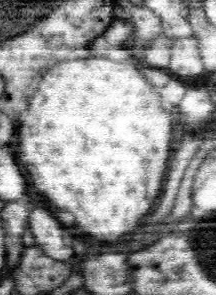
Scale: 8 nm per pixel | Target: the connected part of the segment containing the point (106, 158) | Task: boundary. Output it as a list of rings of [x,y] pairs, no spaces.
[[[89,56],[79,58],[77,61],[62,61],[59,62],[59,65],[51,65],[51,71],[41,79],[37,93],[33,95],[33,99],[28,103],[27,115],[24,115],[25,119],[21,120],[23,123],[18,122],[19,147],[17,147],[17,161],[25,163],[21,167],[27,171],[31,183],[35,185],[37,191],[41,191],[45,197],[49,197],[57,207],[73,213],[79,229],[93,235],[95,239],[99,239],[97,235],[119,237],[119,235],[125,235],[127,231],[137,229],[141,225],[141,219],[145,219],[149,215],[151,207],[155,205],[155,201],[161,195],[163,181],[165,181],[165,175],[167,175],[167,161],[169,161],[169,155],[171,155],[171,117],[169,117],[170,113],[163,111],[163,105],[157,105],[159,101],[155,101],[155,99],[157,99],[157,95],[155,95],[153,87],[149,85],[148,81],[145,81],[143,75],[139,75],[139,71],[133,65],[115,63],[115,61],[101,56]]]

